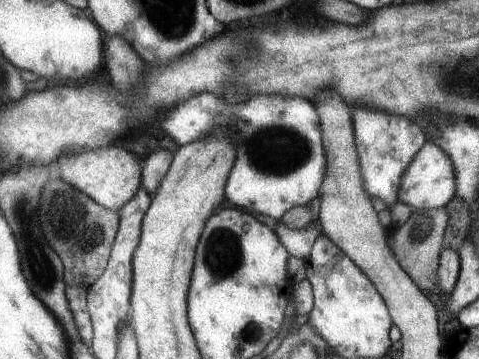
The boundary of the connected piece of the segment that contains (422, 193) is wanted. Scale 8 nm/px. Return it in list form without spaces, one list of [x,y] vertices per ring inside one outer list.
[[[429,142],[420,150],[402,178],[400,201],[416,210],[445,208],[456,195],[456,189],[456,169],[452,159],[440,146]]]

